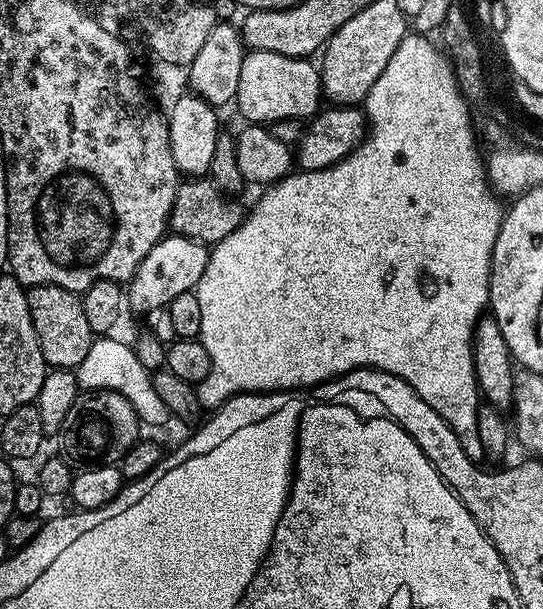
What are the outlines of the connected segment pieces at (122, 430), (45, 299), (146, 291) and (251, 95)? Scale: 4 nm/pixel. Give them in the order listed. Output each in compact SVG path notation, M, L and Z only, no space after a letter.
M84 390L74 398L74 406L70 406L70 414L66 414L62 422L58 440L65 453L73 452L80 460L86 459L89 452L97 456L97 461L119 462L126 450L130 450L130 446L141 439L140 427L140 417L122 394L110 390Z
M38 284L28 288L28 305L45 365L49 369L76 369L94 343L94 334L86 323L86 310L82 310L80 296L62 286Z
M165 235L164 239L152 247L150 254L142 258L127 285L126 300L131 311L132 308L136 312L148 312L151 308L164 310L171 300L178 298L178 294L193 291L206 270L209 251L209 245L199 244L185 236Z
M249 51L242 62L242 74L238 77L238 90L236 91L235 107L240 107L240 112L245 121L253 124L271 126L278 118L311 118L316 115L321 107L322 89L320 87L320 69L311 59L290 58L282 54L269 52Z

